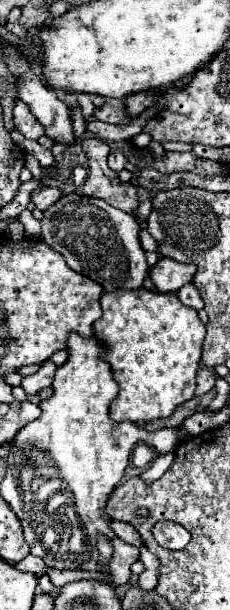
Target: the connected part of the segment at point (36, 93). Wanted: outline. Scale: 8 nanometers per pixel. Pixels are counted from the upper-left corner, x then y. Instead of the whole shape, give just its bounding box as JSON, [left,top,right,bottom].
[20,76,76,146]

